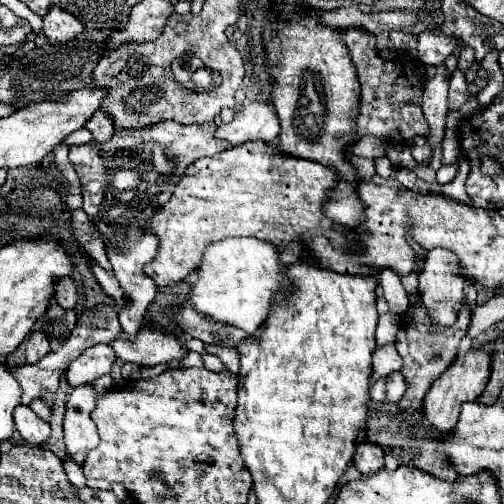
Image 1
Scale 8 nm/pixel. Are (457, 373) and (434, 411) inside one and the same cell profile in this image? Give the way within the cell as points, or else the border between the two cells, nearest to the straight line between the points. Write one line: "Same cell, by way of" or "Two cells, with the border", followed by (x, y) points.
Same cell, by way of (440, 393)

